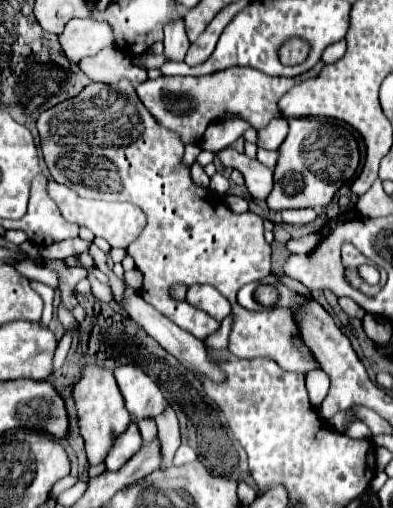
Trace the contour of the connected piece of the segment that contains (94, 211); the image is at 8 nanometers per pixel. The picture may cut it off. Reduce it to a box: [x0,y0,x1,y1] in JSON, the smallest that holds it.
[47,180,145,248]

